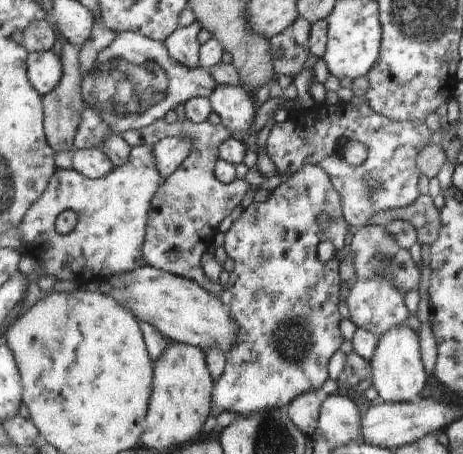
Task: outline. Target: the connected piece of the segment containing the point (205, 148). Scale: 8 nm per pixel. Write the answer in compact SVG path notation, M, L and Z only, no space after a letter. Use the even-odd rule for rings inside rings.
M162 118L149 126L144 126L142 129L125 131L121 136L131 148L142 144L154 145L157 141L168 136L186 136L192 140L194 147L191 149L191 155L183 161L183 165L180 168L176 169L172 175L164 180L164 183L160 185L160 193L156 193L152 200L150 220L148 220L148 241L144 241L144 257L148 257L147 264L149 266L191 279L210 293L221 297L223 290L221 290L219 281L215 283L204 275L204 271L200 267L200 257L212 245L214 236L218 233L218 223L226 215L230 215L234 207L240 205L240 201L244 199L244 195L250 189L250 185L246 183L246 180L236 179L231 184L224 184L215 176L215 165L220 160L220 145L228 136L231 136L231 131L222 124L212 125L206 120L196 124L185 118L182 122L176 120L174 123L169 124Z

